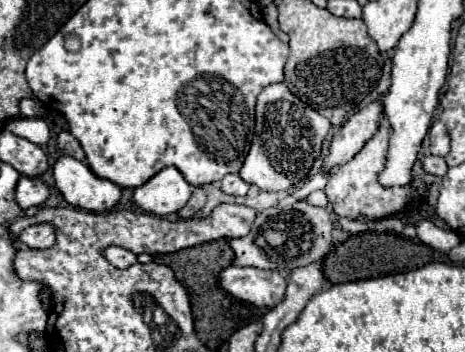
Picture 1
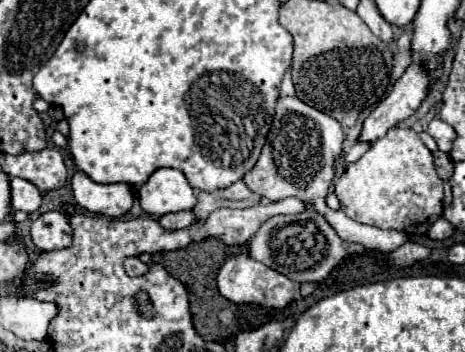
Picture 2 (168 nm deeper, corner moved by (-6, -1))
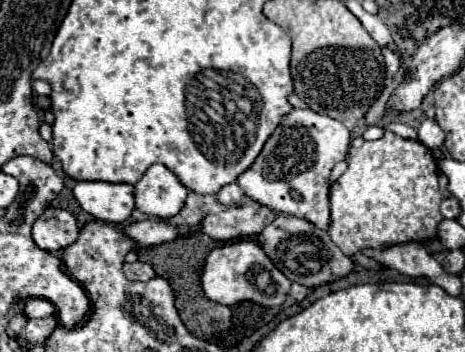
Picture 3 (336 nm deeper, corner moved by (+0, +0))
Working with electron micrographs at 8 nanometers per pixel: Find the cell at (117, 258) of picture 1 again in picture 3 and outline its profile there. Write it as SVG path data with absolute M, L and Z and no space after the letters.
M134 262L134 264L124 264L124 274L128 280L150 280L154 278L154 270L150 264L144 262Z

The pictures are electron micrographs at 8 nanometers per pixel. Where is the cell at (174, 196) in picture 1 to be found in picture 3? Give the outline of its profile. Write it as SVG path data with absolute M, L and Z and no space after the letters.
M152 164L136 184L136 208L148 216L172 218L182 210L186 192L164 164Z

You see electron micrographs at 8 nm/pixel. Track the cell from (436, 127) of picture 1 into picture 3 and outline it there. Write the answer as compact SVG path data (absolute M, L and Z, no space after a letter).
M424 120L424 122L420 124L420 128L418 128L418 140L420 140L426 148L430 148L430 150L442 148L444 138L446 138L446 134L444 134L444 130L438 126L436 120Z

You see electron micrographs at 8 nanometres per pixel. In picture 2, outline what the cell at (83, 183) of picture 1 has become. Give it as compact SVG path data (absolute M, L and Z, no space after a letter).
M76 171L72 177L72 189L80 207L106 217L122 217L134 203L134 189L130 185L98 185L82 171Z

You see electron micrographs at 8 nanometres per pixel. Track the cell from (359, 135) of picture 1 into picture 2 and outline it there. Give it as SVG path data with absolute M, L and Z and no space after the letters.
M412 63L394 83L392 93L364 121L360 141L376 141L400 121L412 117L430 89L430 73L422 63Z

